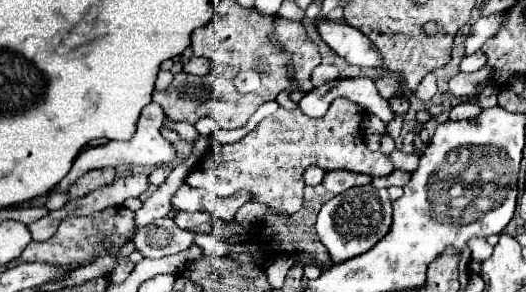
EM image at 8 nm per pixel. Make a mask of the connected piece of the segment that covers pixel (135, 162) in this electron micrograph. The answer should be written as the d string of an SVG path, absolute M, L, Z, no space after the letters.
M150 102L144 112L140 114L140 120L136 124L136 134L128 140L128 142L106 142L102 146L92 146L92 148L84 148L80 152L80 156L76 158L76 162L72 164L72 170L64 176L64 180L54 188L54 190L68 190L70 184L80 178L82 174L86 174L88 170L94 170L94 168L104 168L104 166L112 166L112 168L118 168L118 166L140 166L140 168L148 168L148 166L168 166L174 162L176 158L176 150L174 146L160 134L162 130L162 124L164 124L166 116L160 108L160 104L156 102Z

